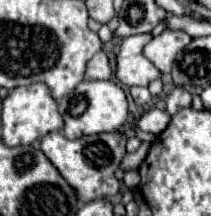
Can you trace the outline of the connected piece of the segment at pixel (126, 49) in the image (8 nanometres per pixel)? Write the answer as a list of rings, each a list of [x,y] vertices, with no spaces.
[[[150,33],[146,35],[132,35],[126,37],[120,45],[120,53],[116,57],[116,77],[120,83],[132,85],[150,85],[154,79],[160,77],[160,71],[144,57],[142,49],[152,39]]]

